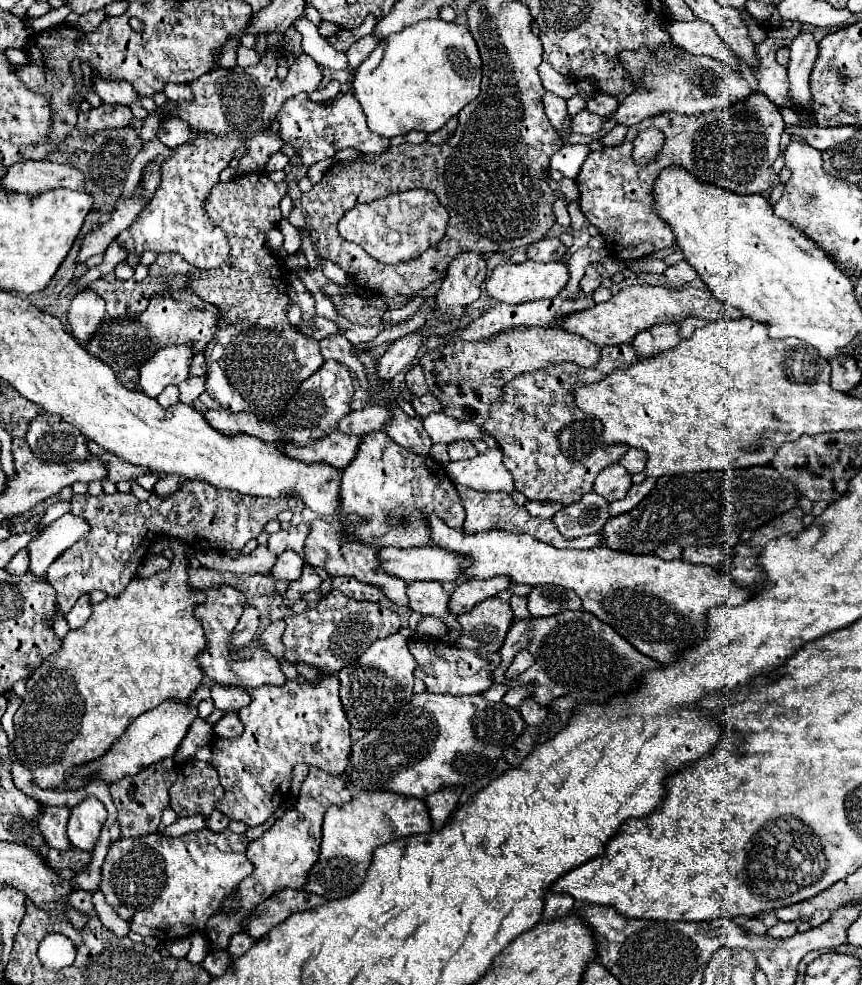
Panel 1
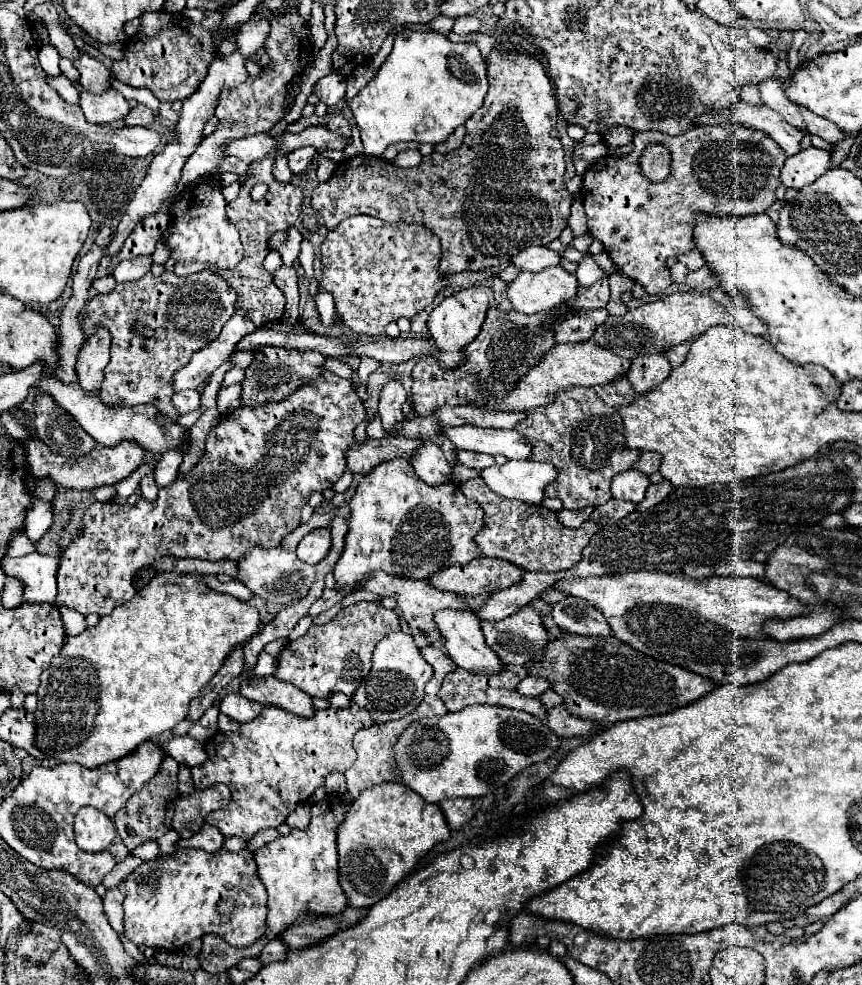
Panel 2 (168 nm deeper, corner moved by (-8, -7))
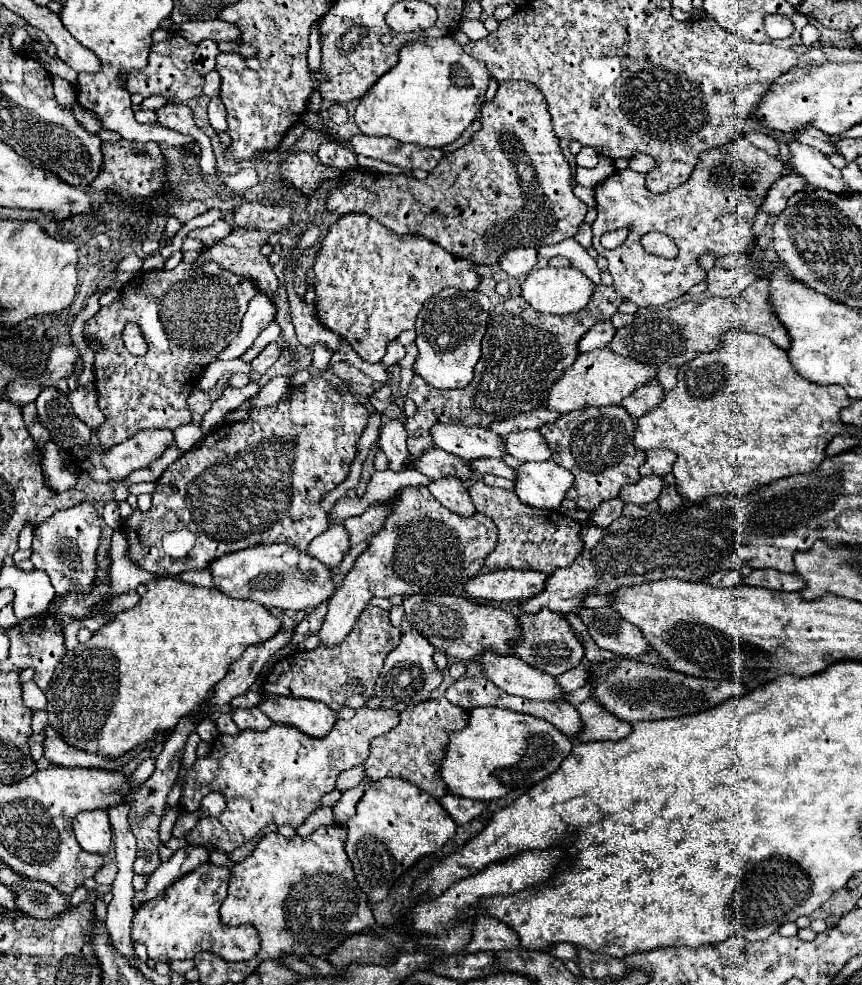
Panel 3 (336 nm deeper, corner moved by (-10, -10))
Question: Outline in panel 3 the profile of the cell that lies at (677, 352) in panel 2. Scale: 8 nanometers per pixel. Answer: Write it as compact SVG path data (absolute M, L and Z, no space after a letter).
M663 366L657 368L657 380L661 382L663 390L671 390L677 384L675 374L677 374L677 368L663 368Z

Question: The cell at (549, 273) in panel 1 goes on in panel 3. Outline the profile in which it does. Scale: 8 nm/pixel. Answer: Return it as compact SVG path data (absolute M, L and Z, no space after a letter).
M545 266L539 270L529 272L527 280L521 284L521 298L531 304L533 310L543 312L543 314L571 314L579 312L581 308L587 306L589 298L593 294L593 282L583 276L577 268L553 268Z

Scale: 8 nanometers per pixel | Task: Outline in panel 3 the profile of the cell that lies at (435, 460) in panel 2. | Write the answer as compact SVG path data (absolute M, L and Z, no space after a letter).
M449 476L449 478L441 478L441 480L431 480L431 484L427 488L445 508L449 508L461 516L475 514L473 502L469 500L469 492L459 478Z

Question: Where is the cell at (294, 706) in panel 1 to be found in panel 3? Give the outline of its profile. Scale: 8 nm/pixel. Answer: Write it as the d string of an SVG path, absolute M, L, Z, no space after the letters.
M359 708L351 720L337 720L323 738L311 738L289 724L273 724L261 732L241 730L237 736L221 734L205 758L197 758L191 770L179 772L183 780L179 806L197 810L207 792L219 790L227 798L227 808L217 818L203 816L185 840L233 852L271 824L297 828L309 812L319 808L319 798L335 788L339 772L363 764L369 756L369 742L397 724L399 714L393 710Z

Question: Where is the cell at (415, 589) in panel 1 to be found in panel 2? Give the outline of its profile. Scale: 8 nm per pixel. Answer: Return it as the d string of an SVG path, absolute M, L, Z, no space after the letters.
M439 611L435 615L435 623L439 625L443 639L445 639L445 647L451 655L451 661L461 667L467 669L471 673L479 673L485 677L491 677L495 673L501 673L505 669L505 663L493 653L493 649L487 647L483 631L481 631L481 621L473 615L473 613L465 613L465 611Z

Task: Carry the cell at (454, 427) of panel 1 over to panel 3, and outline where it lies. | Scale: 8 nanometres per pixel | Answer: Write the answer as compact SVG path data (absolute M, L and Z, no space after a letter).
M523 430L523 432L511 432L501 438L505 454L511 454L519 462L531 462L531 460L549 460L551 452L541 436L539 430Z

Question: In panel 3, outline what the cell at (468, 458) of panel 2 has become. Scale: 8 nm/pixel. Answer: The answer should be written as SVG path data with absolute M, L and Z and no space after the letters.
M479 458L471 462L473 470L481 472L481 474L495 474L495 476L503 476L503 478L513 478L513 468L509 468L501 458Z

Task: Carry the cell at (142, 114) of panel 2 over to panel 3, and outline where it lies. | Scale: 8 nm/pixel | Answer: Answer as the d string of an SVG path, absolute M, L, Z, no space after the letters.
M165 104L155 114L157 114L157 124L163 128L169 128L181 134L189 134L193 138L197 138L199 134L205 134L203 130L195 126L193 114L185 104Z

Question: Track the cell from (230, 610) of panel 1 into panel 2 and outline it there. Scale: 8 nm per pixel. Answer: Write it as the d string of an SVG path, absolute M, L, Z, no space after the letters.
M251 677L241 683L241 695L261 705L275 705L299 717L313 717L315 707L307 693L275 677Z

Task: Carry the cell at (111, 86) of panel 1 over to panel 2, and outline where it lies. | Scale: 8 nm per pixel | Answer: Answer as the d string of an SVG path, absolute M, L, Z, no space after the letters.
M79 53L79 57L73 61L75 69L79 71L79 83L89 91L89 93L105 93L111 85L109 85L109 71L107 67L97 61L95 57L87 55L87 53Z

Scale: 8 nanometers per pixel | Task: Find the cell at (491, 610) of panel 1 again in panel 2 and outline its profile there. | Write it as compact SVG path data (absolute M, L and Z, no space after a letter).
M523 607L519 613L515 613L511 617L505 617L503 621L497 621L497 623L495 621L483 621L481 629L485 633L487 645L507 665L523 665L523 667L527 667L529 663L543 661L543 651L547 647L549 635L547 635L547 629L543 627L541 615L533 607Z

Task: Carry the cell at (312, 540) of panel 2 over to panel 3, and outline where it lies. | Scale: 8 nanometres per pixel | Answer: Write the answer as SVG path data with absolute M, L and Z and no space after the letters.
M329 526L329 530L311 540L307 554L323 562L325 566L337 566L345 554L345 548L349 548L349 536L345 536L345 528Z

